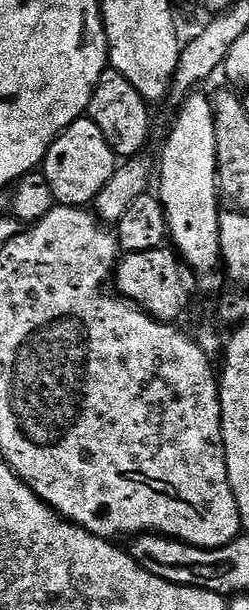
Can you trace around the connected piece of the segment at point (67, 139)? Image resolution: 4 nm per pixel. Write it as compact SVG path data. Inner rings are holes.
M88 118L72 122L52 142L40 172L46 177L48 186L59 205L67 208L80 208L93 205L94 199L108 186L116 167L116 157L108 138L100 131L100 126Z

